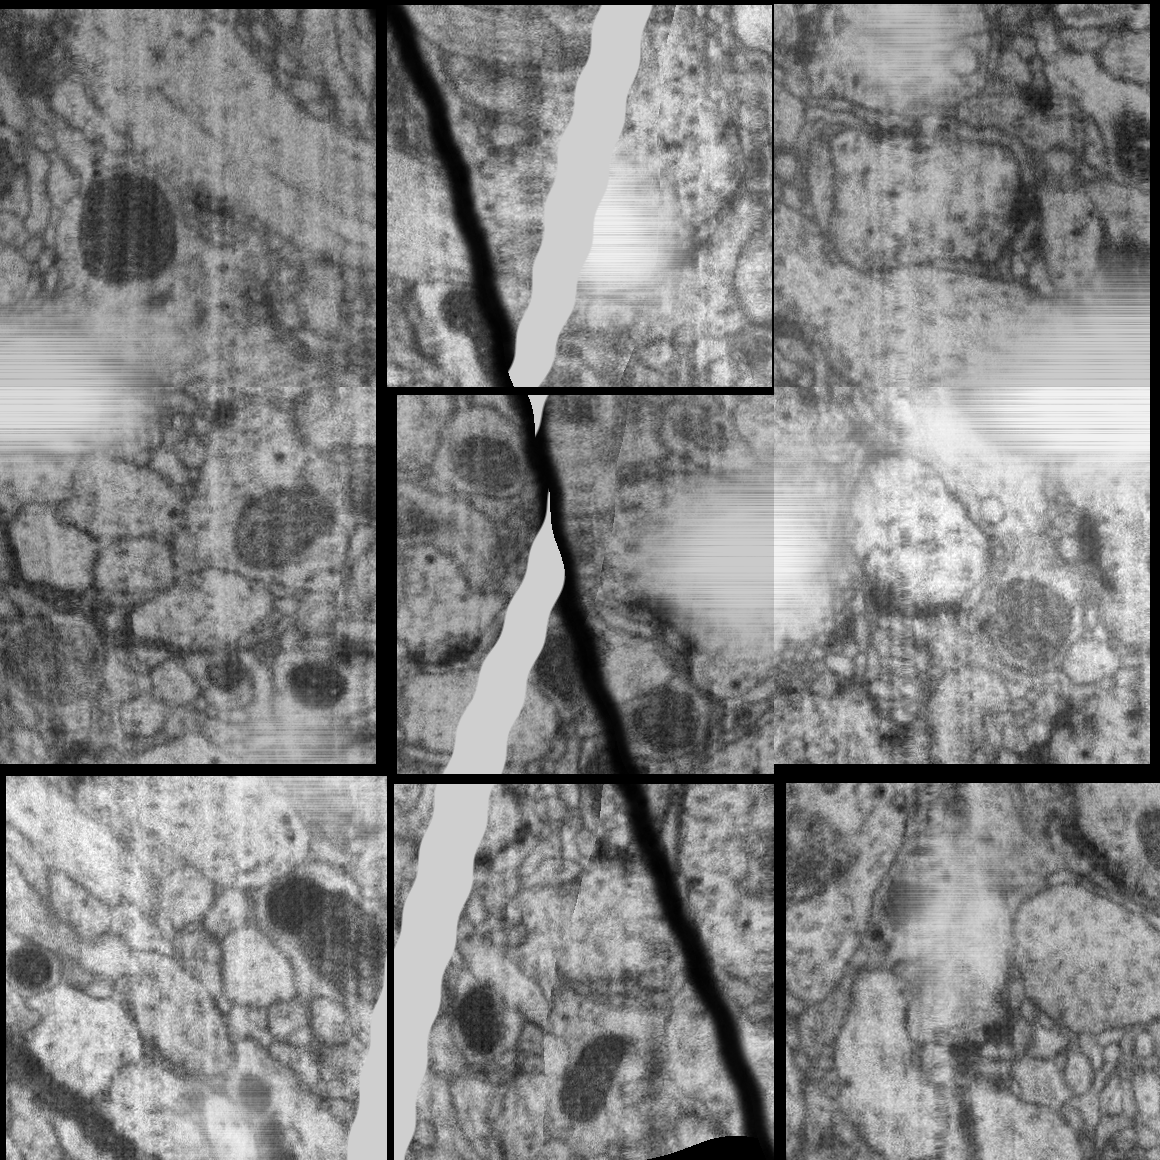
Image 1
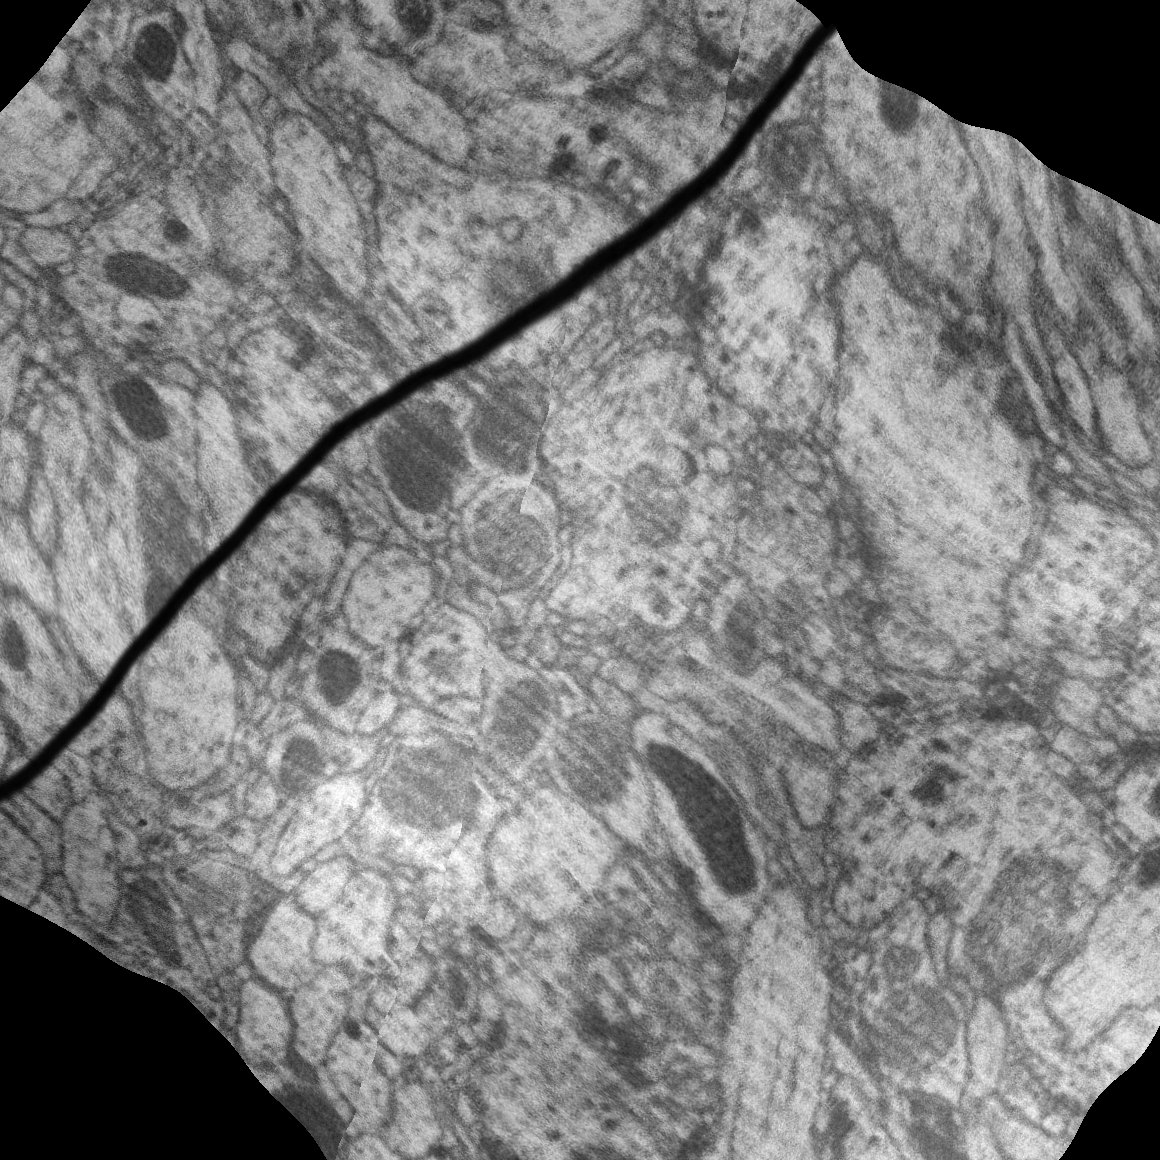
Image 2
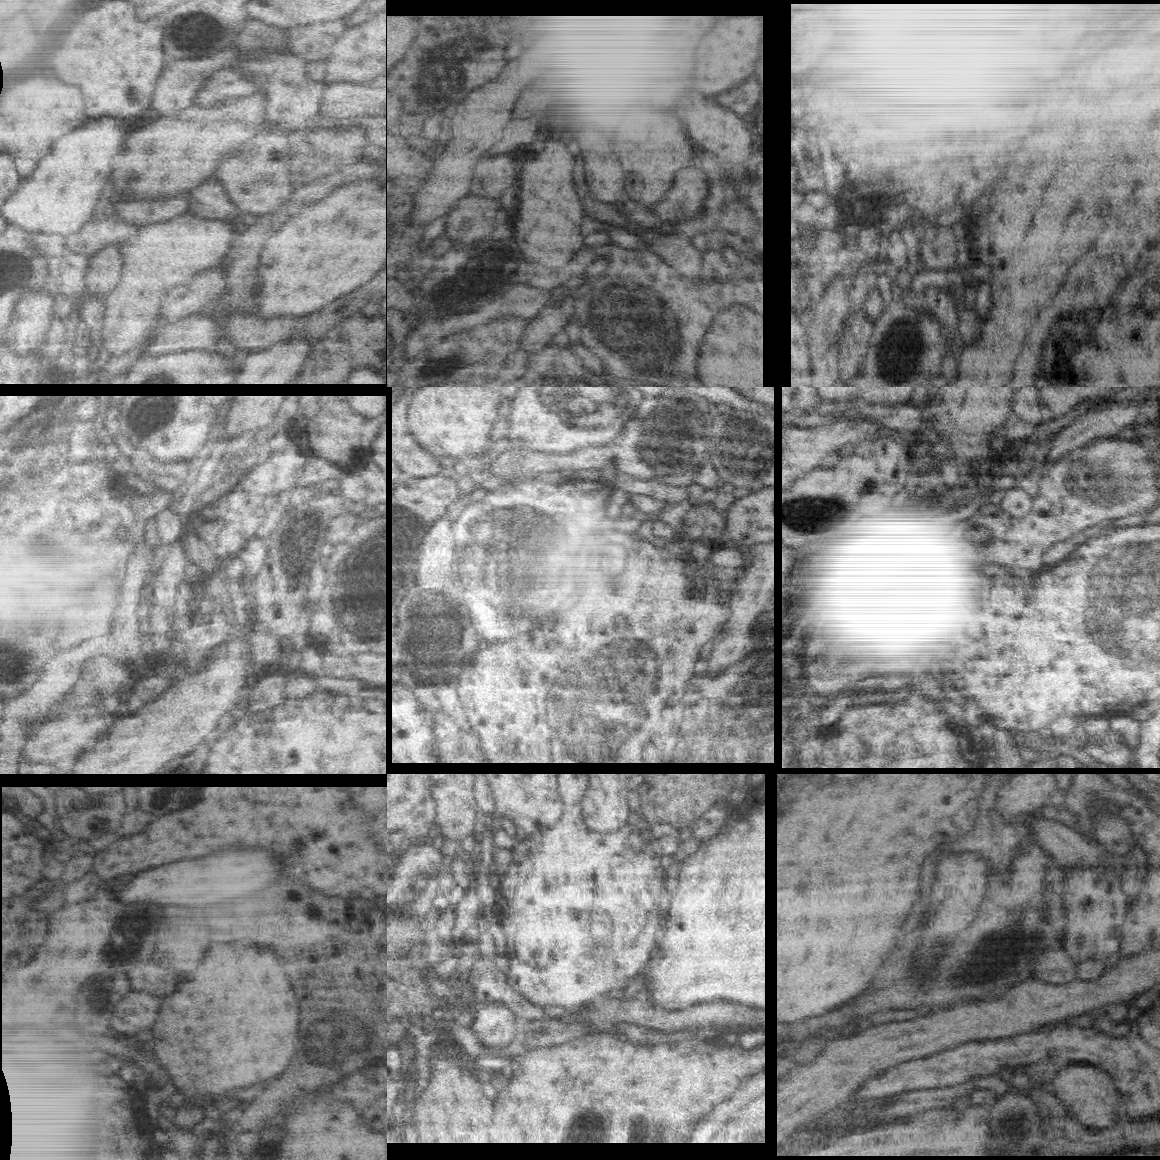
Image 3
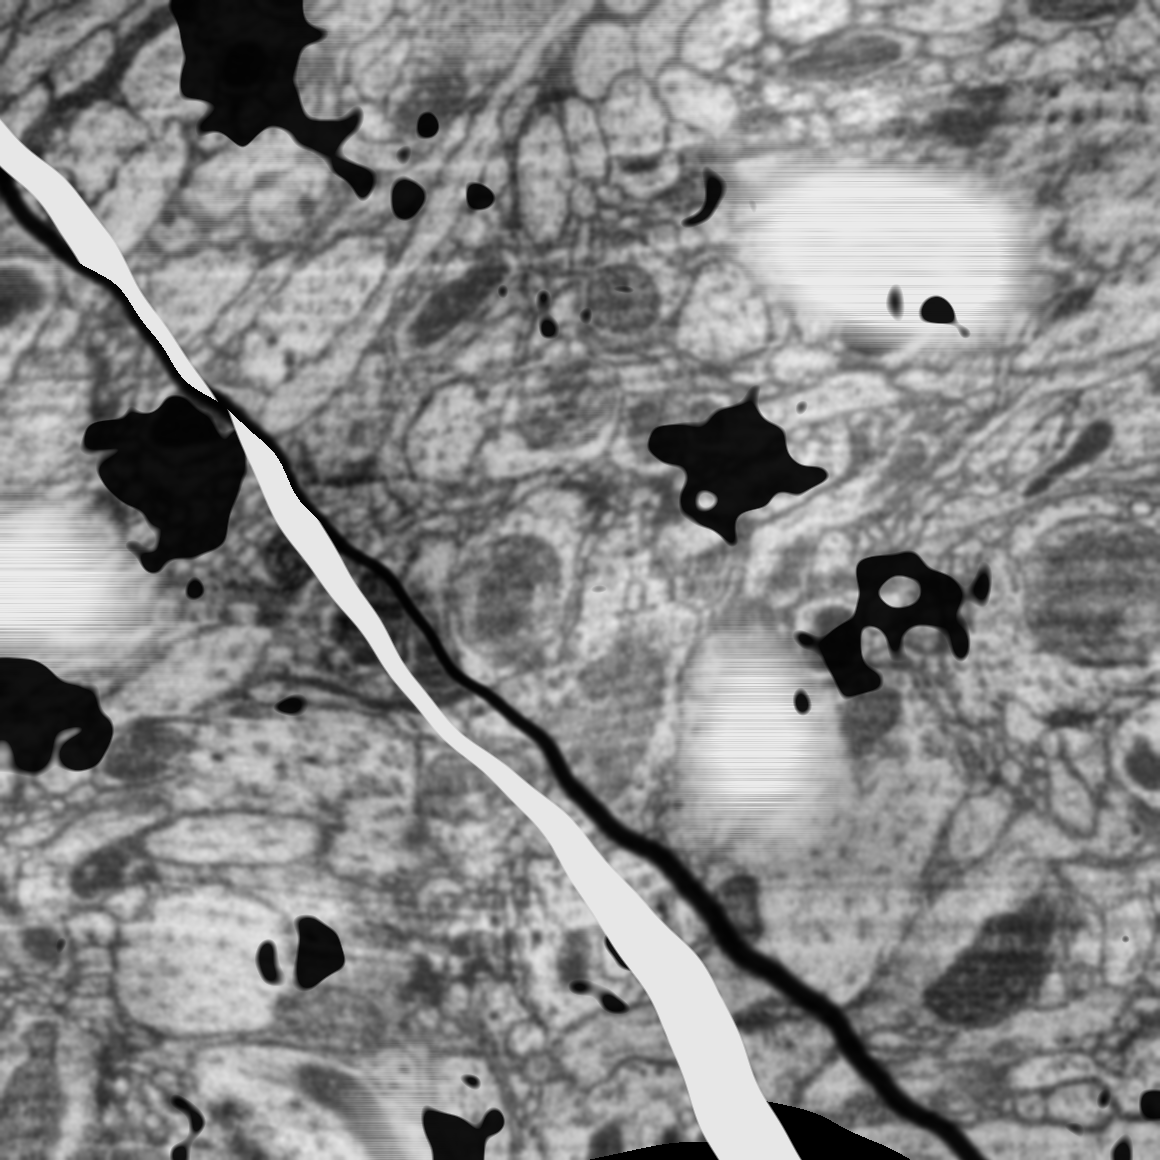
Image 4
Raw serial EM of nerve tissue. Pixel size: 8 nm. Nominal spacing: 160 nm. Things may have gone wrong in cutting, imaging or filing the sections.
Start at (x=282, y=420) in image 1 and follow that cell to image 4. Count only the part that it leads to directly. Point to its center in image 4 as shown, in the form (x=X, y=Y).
(x=629, y=298)

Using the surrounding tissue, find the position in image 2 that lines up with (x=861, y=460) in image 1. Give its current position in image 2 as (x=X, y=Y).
(x=799, y=444)

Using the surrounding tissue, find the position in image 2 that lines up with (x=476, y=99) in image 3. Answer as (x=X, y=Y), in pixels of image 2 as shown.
(x=184, y=879)

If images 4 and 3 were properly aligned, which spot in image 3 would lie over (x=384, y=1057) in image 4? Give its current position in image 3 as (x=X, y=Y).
(x=375, y=1077)

